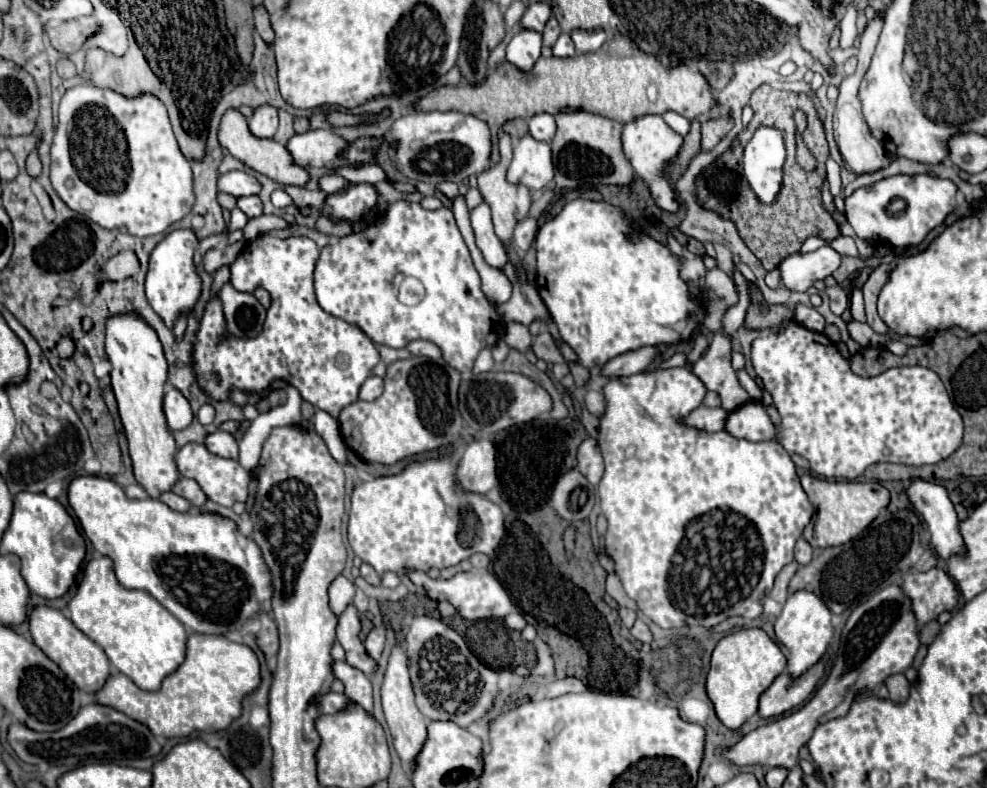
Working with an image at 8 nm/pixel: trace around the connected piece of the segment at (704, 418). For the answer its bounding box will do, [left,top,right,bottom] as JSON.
[681,405,727,431]

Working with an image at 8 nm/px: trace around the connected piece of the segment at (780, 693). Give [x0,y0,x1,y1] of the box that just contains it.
[759,657,825,717]

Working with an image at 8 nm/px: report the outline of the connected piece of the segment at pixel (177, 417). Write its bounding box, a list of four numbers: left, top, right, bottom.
[163,383,193,431]

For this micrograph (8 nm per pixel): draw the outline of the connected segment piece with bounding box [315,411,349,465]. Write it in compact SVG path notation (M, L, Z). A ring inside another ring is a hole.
M317 411L317 413L315 413L315 431L317 431L317 433L323 437L323 441L327 443L333 459L335 459L339 465L347 465L347 463L349 463L349 459L347 459L347 449L345 449L345 443L343 443L343 439L341 439L337 421L335 421L329 413Z

